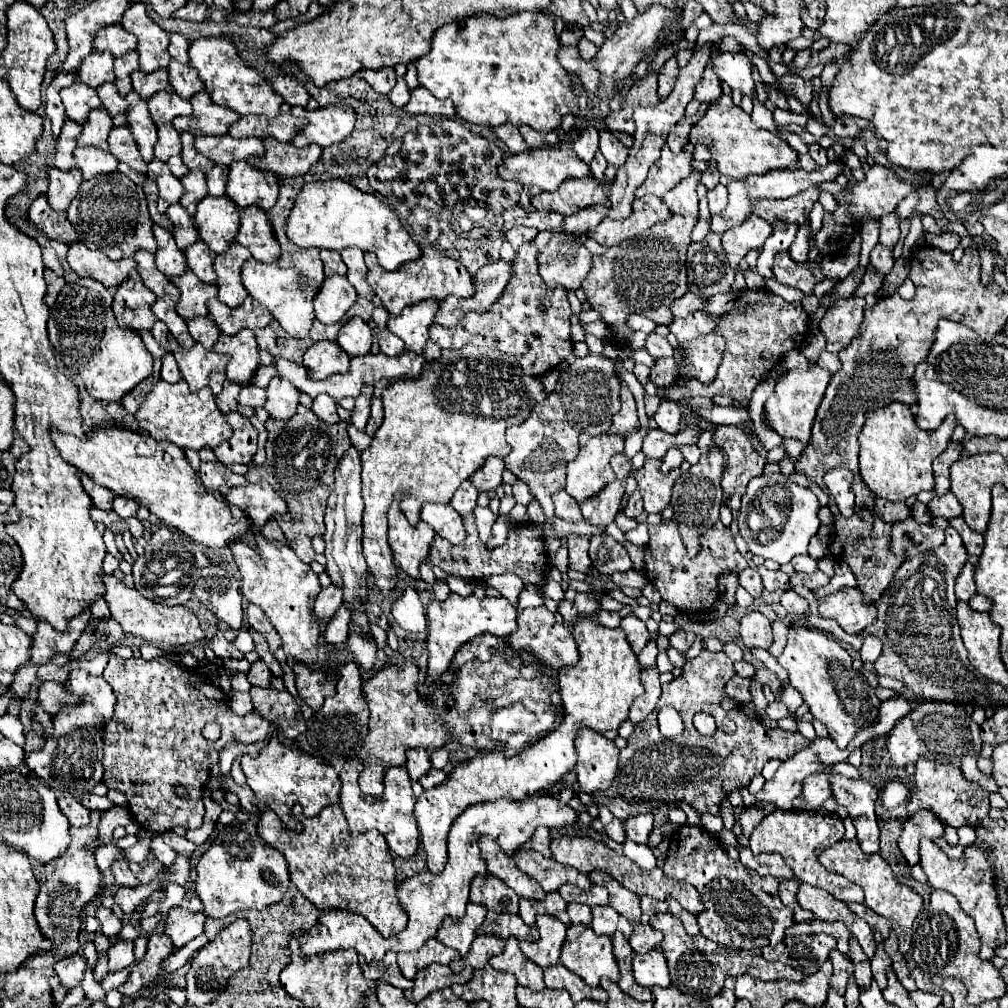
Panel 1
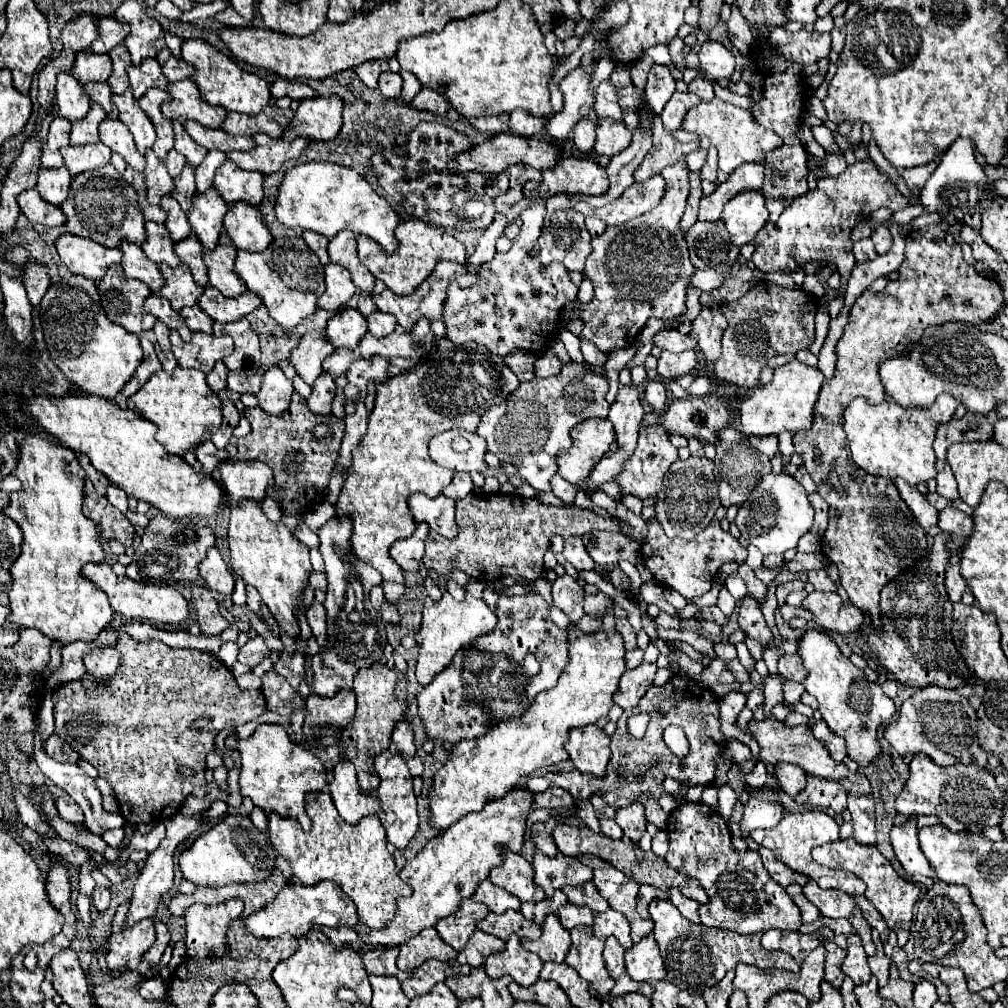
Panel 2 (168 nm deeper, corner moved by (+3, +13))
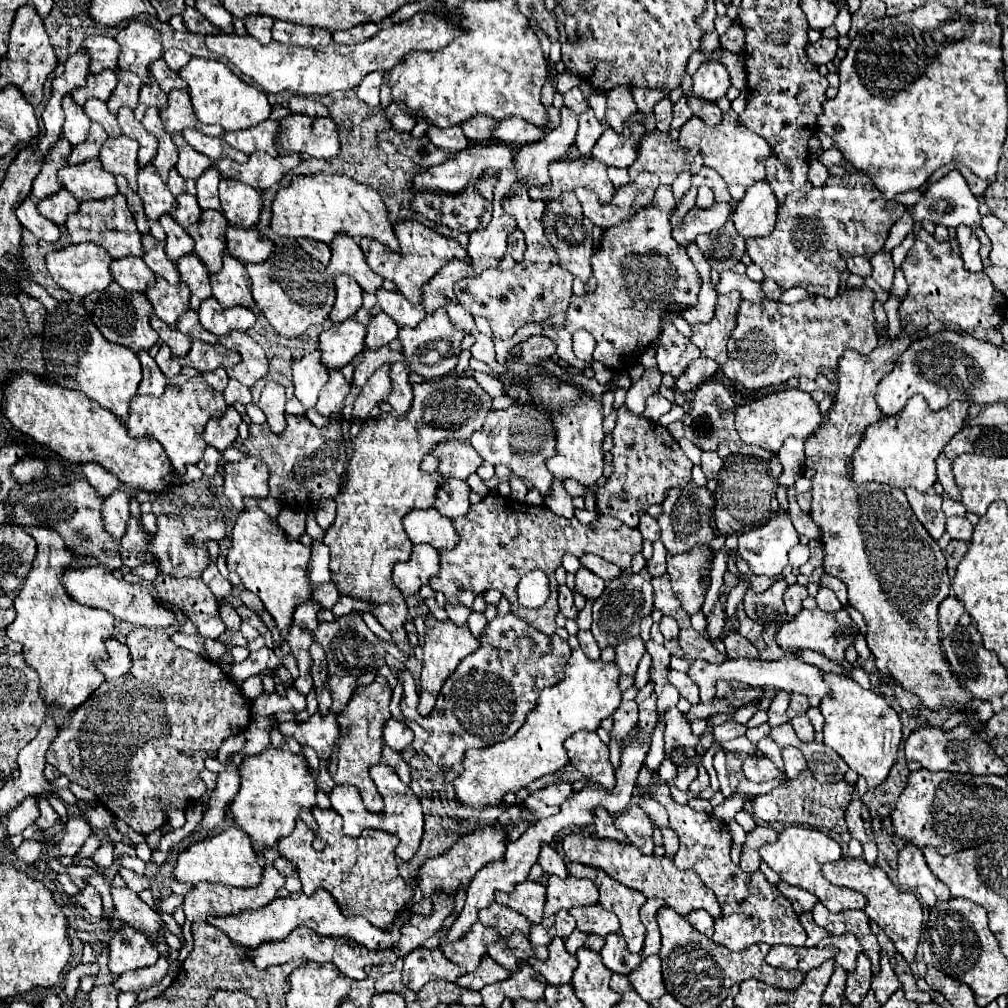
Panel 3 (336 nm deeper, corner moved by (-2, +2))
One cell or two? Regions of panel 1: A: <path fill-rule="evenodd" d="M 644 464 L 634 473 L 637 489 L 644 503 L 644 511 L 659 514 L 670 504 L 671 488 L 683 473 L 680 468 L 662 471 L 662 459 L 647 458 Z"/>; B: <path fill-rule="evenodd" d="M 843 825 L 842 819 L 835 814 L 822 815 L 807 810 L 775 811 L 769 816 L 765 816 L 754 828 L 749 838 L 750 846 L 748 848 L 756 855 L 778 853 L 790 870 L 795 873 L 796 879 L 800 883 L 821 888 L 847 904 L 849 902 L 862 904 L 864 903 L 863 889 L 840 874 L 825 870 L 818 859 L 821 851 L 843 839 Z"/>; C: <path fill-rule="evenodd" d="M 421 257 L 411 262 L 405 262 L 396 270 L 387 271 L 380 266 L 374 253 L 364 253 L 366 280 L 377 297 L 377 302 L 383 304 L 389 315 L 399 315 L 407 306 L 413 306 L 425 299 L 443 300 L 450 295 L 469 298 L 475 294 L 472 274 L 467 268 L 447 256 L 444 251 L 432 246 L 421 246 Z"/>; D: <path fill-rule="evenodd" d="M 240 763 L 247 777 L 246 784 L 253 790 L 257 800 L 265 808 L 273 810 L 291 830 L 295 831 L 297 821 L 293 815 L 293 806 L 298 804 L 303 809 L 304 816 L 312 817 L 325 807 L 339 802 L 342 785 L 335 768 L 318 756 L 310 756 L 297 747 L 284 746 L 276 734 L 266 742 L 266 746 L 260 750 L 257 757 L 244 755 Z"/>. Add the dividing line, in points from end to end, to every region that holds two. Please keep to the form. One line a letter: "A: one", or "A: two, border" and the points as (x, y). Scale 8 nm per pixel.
A: one
B: one
C: one
D: one

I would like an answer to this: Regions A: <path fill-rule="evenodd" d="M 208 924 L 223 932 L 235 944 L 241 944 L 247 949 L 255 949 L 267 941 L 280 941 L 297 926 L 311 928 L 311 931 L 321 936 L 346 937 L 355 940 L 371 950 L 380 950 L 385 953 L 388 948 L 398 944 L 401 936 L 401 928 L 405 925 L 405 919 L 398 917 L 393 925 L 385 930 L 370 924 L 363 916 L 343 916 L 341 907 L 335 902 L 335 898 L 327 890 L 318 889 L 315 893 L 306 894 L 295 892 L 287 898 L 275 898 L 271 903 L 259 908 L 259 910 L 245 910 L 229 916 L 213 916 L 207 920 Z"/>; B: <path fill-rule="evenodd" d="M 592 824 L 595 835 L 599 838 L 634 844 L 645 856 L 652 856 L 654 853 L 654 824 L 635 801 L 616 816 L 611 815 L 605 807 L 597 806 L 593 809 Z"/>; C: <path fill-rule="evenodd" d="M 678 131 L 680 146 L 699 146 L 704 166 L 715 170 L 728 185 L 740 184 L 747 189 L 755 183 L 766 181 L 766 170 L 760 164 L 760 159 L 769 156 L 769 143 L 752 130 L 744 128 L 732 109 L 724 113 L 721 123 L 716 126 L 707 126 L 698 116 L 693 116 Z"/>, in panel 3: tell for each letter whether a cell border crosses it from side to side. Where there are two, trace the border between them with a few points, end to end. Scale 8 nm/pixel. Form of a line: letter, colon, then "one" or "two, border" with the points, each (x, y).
A: one
B: two, border (615, 816), (613, 824), (625, 836), (628, 842)
C: one

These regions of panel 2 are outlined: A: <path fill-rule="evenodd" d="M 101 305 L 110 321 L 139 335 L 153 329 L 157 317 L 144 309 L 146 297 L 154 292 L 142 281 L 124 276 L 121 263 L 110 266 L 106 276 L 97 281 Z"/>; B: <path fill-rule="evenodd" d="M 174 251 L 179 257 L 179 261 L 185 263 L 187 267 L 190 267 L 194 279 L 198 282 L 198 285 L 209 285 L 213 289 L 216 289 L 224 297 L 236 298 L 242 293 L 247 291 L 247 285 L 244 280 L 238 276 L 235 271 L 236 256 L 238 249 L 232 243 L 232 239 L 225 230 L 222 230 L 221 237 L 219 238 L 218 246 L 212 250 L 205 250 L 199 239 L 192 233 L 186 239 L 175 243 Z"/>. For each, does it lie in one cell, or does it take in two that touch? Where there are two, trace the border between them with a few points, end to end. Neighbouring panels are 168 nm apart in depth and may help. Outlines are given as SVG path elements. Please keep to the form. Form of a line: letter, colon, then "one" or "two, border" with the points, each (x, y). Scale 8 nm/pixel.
A: one
B: two, border (204, 249), (202, 260), (207, 268), (208, 284)

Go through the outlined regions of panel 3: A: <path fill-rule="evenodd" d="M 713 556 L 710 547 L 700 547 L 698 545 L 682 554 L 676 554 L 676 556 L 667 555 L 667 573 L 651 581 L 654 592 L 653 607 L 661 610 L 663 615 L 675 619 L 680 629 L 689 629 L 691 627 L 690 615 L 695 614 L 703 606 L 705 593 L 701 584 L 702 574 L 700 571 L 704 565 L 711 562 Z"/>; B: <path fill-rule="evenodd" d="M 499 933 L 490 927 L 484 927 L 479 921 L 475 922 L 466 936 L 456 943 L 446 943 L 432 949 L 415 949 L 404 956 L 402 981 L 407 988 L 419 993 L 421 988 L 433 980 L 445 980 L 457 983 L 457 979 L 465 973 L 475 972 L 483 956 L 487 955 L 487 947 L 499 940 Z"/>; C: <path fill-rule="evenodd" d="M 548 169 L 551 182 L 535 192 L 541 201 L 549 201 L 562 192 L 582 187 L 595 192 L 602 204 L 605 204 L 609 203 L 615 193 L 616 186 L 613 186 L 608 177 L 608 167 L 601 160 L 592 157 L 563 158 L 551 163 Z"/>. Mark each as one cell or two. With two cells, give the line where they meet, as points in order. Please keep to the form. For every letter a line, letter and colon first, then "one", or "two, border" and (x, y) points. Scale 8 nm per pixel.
A: two, border (667, 572), (669, 584), (673, 588), (674, 594), (682, 608), (689, 615)
B: two, border (440, 947), (442, 953), (449, 960), (456, 963), (466, 972)
C: one

